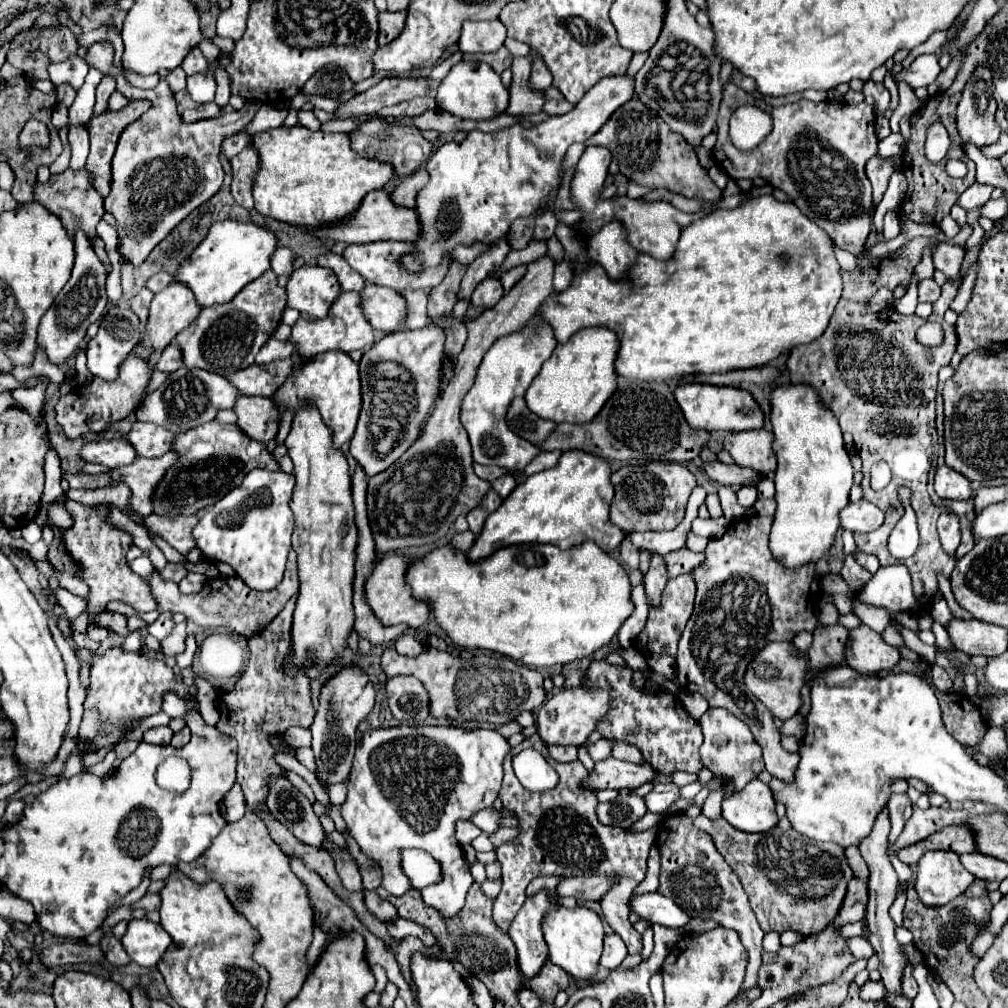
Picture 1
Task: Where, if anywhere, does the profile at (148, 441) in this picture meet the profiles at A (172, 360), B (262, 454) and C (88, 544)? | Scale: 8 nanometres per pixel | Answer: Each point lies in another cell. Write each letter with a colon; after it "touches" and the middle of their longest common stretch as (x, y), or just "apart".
A: apart
B: touches (172, 441)
C: apart

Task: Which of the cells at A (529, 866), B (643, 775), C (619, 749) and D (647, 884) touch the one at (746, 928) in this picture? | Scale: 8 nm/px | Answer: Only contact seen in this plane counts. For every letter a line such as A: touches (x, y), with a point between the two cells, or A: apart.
A: touches (656, 837)
B: apart
C: apart
D: touches (659, 867)

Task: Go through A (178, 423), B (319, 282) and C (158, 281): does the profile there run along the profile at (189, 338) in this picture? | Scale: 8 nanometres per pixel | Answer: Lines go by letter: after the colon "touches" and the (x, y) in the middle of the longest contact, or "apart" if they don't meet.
A: touches (206, 370)
B: touches (286, 296)
C: apart

